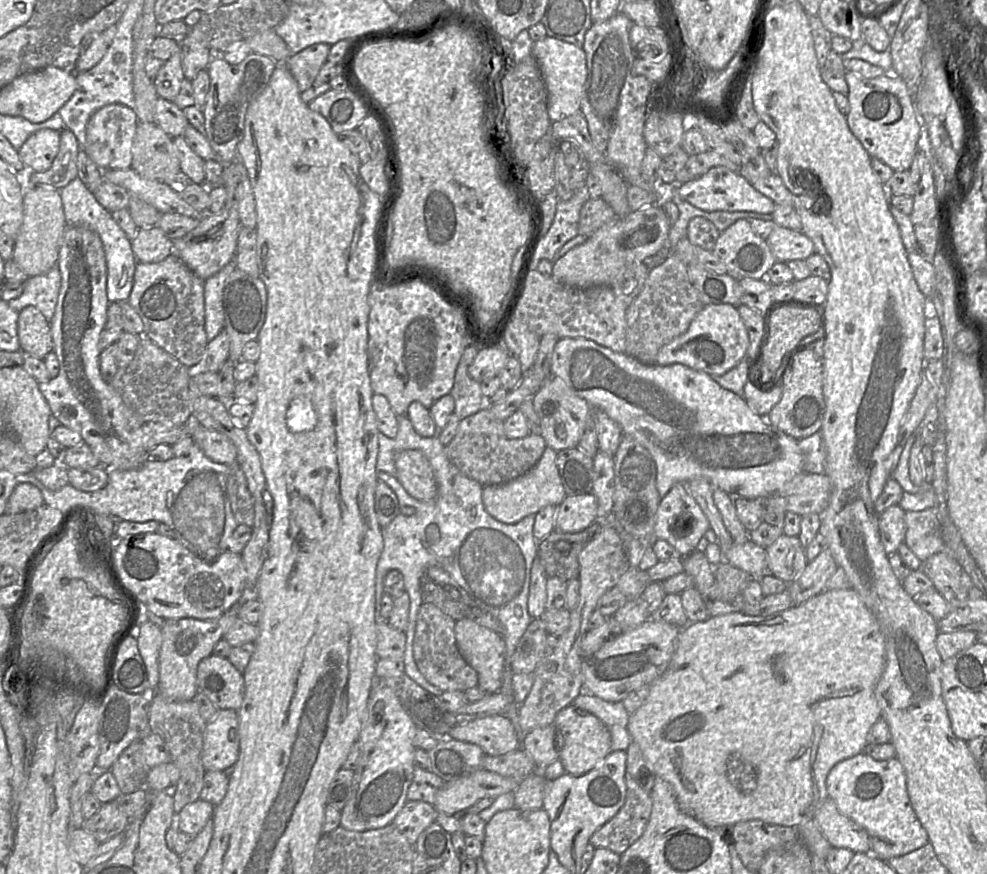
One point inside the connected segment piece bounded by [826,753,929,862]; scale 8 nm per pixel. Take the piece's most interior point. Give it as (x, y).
(873, 794)

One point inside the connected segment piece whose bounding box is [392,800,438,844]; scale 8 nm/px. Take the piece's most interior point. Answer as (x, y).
(415, 816)

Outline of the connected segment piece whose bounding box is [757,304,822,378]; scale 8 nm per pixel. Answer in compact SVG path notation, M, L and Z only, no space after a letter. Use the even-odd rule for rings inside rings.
M792 304L778 305L769 317L757 369L765 369L765 374L769 374L769 378L774 378L771 374L775 375L777 369L787 363L790 351L799 343L818 337L821 331L822 319L815 308Z

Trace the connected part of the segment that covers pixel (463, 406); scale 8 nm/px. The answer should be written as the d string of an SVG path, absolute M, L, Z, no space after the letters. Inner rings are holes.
M464 360L458 365L454 384L449 393L455 401L454 414L460 420L488 407L480 383L470 377L468 368Z

